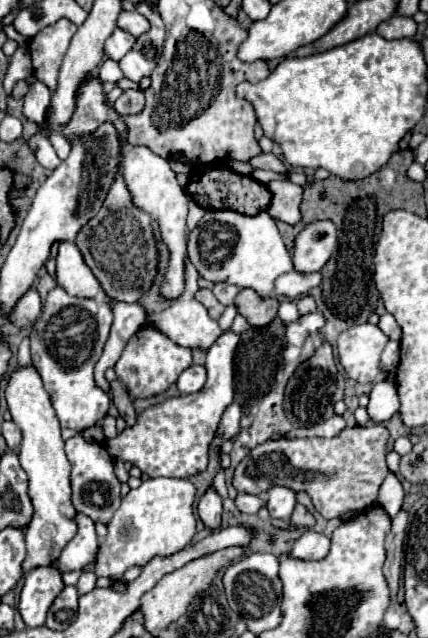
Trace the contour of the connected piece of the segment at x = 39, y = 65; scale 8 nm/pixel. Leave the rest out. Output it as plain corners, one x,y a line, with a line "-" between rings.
65,18
43,28
27,44
27,50
33,60
33,70
37,80
41,80
51,92
57,90
57,72
61,60
69,48
69,40
77,32
77,26

